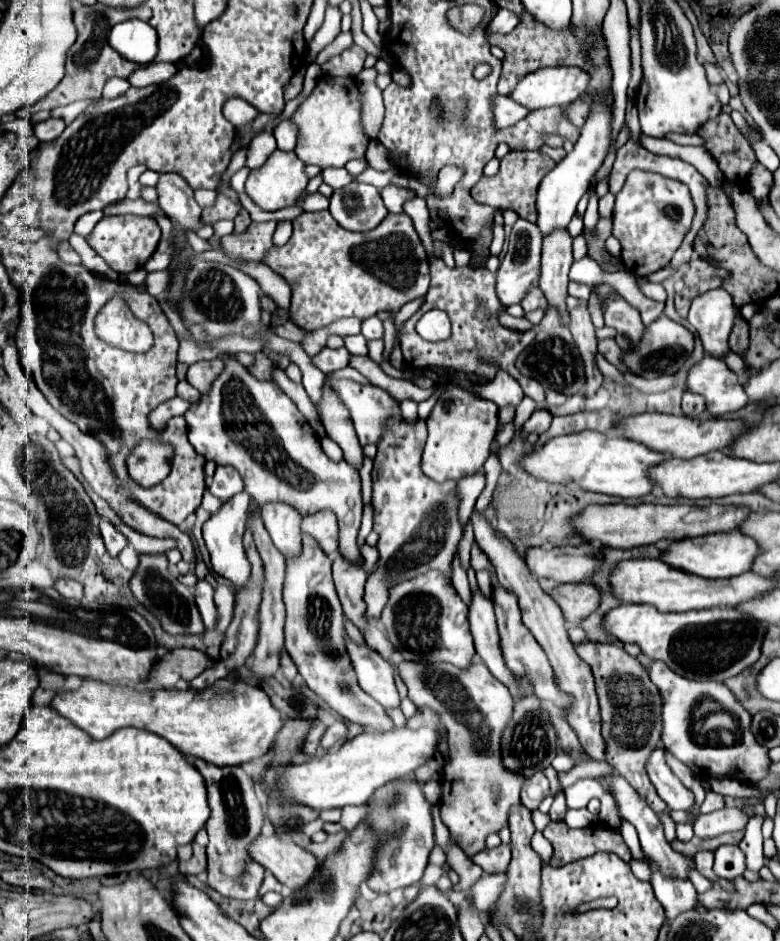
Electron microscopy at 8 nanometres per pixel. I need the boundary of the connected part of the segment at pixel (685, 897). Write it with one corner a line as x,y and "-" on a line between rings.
646,860
652,868
652,886
656,892
656,898
662,902
666,910
666,918
676,918
684,910
692,910
696,904
696,890
690,880
670,880
664,878
658,868

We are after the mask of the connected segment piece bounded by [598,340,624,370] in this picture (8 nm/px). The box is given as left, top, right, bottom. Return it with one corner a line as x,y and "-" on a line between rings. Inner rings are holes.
602,340
602,342
598,342
598,350
600,350
600,354
602,354
610,364
618,366
620,370
624,368
624,366
620,364
620,354
622,354
622,350
618,348
618,344
616,344
614,340

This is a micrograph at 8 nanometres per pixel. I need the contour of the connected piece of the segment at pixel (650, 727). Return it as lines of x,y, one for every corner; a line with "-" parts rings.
586,640
576,646
576,652
590,666
596,682
602,716
602,738
606,742
606,760
616,768
616,774
634,786
634,790
656,814
664,812
668,806
660,800
656,788
652,788
652,782
644,772
646,762
652,756
652,748
660,744
662,736
662,700
658,688
652,684
648,670
636,658
628,656
620,646

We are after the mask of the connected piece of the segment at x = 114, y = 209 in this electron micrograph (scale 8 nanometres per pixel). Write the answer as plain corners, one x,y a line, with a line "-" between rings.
126,198
104,210
104,214
140,214
140,216
152,216
152,218
156,218
158,212
160,212
160,208
156,204
148,204
142,198
138,198
138,200

